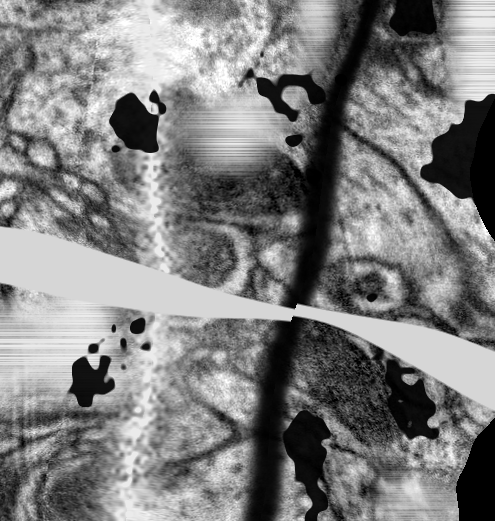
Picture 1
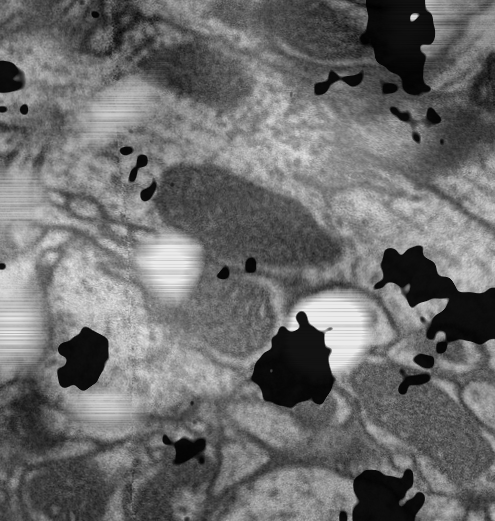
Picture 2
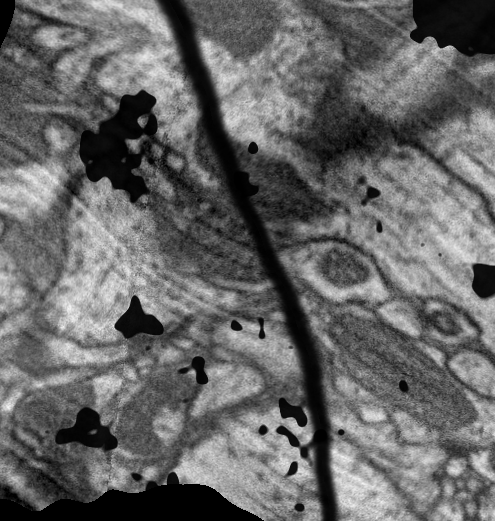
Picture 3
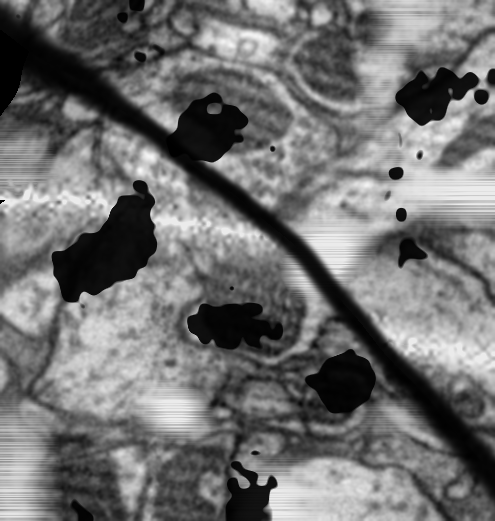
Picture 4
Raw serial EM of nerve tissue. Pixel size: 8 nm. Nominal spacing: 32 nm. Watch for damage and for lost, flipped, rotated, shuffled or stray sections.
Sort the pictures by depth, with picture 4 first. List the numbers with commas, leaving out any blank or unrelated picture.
4, 3, 2, 1

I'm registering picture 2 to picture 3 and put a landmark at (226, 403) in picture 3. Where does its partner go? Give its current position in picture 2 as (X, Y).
(243, 477)

